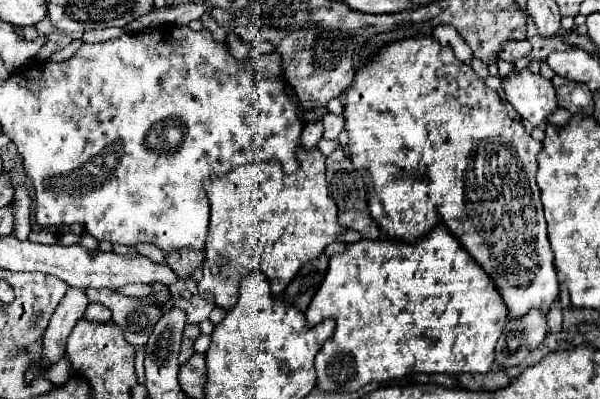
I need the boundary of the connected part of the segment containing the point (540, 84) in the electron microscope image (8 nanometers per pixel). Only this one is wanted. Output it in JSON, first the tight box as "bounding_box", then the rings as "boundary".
{"bounding_box":[502,69,558,127],"boundary":[[[530,69],[510,71],[502,77],[502,87],[508,103],[534,127],[542,125],[546,117],[558,109],[552,81]]]}

